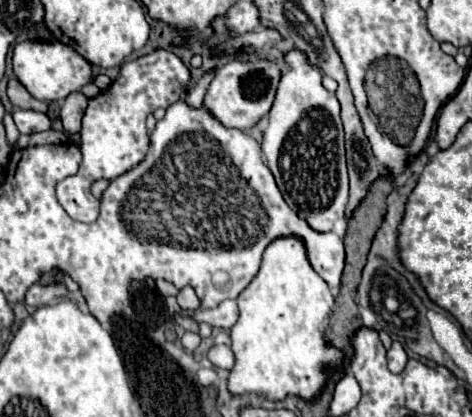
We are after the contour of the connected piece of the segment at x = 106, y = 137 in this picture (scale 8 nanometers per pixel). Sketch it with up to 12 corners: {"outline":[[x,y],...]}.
{"outline":[[169,50],[125,62],[89,100],[79,172],[55,188],[73,220],[95,222],[91,184],[149,150],[145,118],[177,102],[189,68]]}

